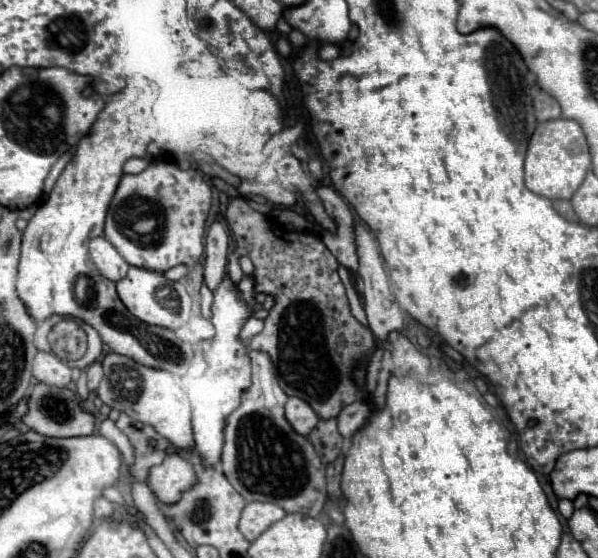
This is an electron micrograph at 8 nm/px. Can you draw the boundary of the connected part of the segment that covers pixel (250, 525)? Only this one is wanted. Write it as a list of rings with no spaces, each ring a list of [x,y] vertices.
[[[247,503],[239,521],[239,531],[249,539],[255,541],[267,527],[283,519],[287,513],[279,509],[279,505],[267,505],[267,503]]]

